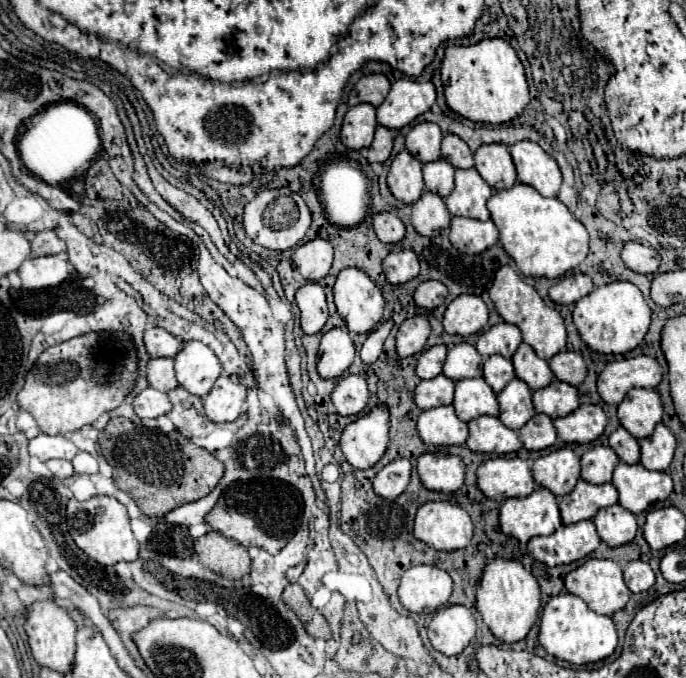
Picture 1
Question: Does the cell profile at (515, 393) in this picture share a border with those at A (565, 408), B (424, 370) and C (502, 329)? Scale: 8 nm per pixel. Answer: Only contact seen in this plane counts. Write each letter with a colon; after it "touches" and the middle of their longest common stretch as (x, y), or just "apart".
A: touches (532, 402)
B: apart
C: apart

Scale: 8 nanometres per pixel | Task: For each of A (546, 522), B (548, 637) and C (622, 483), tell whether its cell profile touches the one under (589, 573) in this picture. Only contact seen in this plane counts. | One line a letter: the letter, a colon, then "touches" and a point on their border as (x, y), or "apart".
A: apart
B: touches (586, 604)
C: apart

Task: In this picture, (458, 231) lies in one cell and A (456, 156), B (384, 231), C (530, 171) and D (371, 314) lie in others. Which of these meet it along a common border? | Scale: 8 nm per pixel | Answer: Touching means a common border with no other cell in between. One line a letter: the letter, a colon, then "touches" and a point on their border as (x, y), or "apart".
A: apart
B: apart
C: apart
D: apart

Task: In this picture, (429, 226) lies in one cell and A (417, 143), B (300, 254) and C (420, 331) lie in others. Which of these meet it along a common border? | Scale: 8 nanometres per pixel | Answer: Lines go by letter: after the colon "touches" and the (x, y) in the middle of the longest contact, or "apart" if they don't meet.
A: apart
B: apart
C: apart

